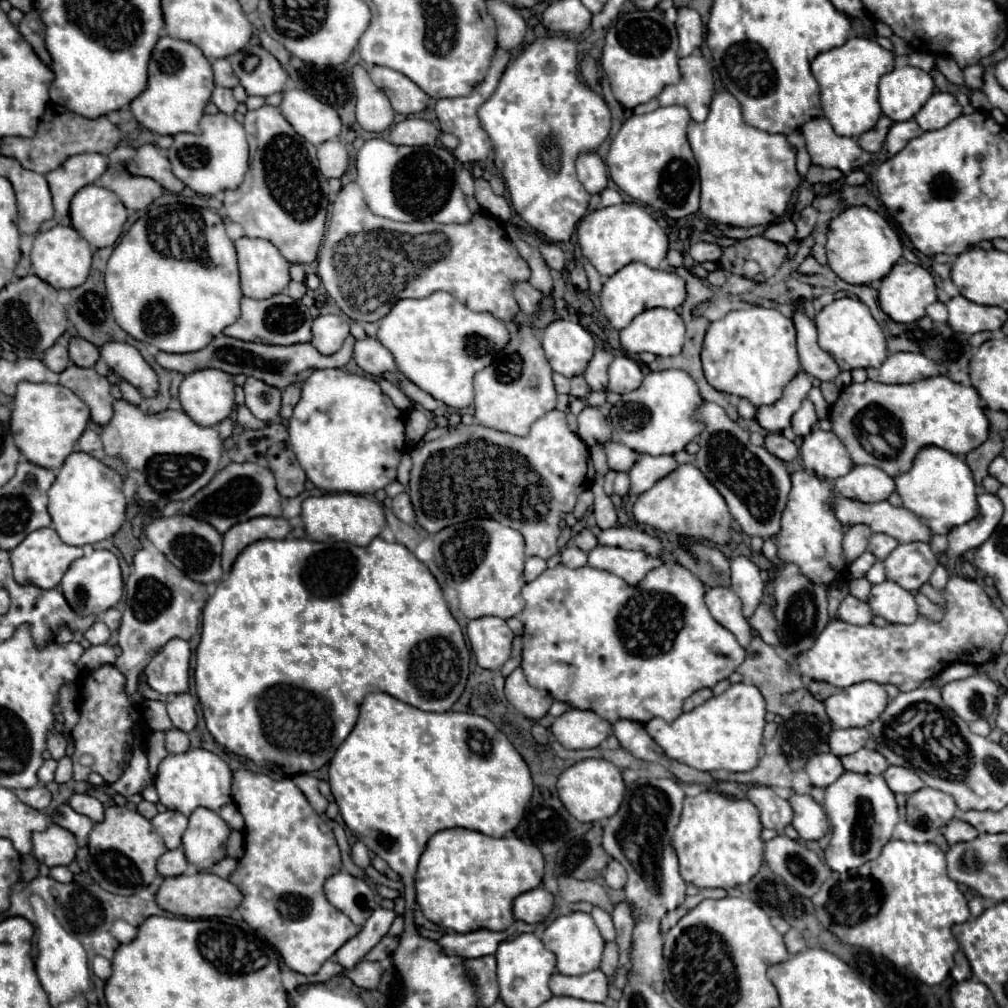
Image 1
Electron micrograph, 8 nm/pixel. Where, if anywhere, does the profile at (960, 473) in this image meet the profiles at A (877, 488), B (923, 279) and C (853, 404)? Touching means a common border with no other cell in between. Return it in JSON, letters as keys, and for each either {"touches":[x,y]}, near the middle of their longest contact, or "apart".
{"A":{"touches":[894,484]},"B":"apart","C":{"touches":[927,446]}}

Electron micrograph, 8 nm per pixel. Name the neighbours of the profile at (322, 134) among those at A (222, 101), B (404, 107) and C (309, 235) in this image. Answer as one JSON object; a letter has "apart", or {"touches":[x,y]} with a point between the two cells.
{"A":"apart","B":"apart","C":{"touches":[294,128]}}

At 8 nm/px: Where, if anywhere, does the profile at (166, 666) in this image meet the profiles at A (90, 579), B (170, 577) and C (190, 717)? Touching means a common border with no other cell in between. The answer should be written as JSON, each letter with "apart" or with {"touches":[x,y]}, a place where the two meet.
{"A":"apart","B":{"touches":[162,647]},"C":{"touches":[178,694]}}

